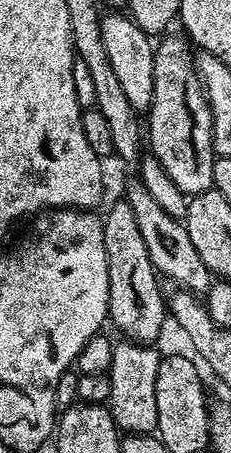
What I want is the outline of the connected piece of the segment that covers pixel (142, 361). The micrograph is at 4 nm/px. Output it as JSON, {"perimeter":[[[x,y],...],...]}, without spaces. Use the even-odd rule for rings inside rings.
{"perimeter":[[[125,338],[114,344],[109,378],[111,394],[108,407],[114,424],[126,434],[150,434],[157,429],[156,374],[160,352],[150,344],[140,344]],[[120,341],[120,342],[119,342]]]}

